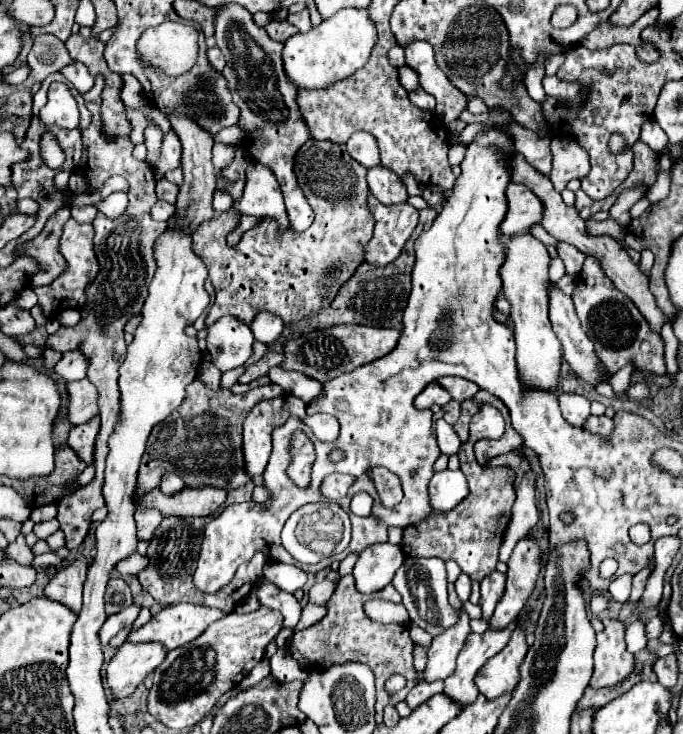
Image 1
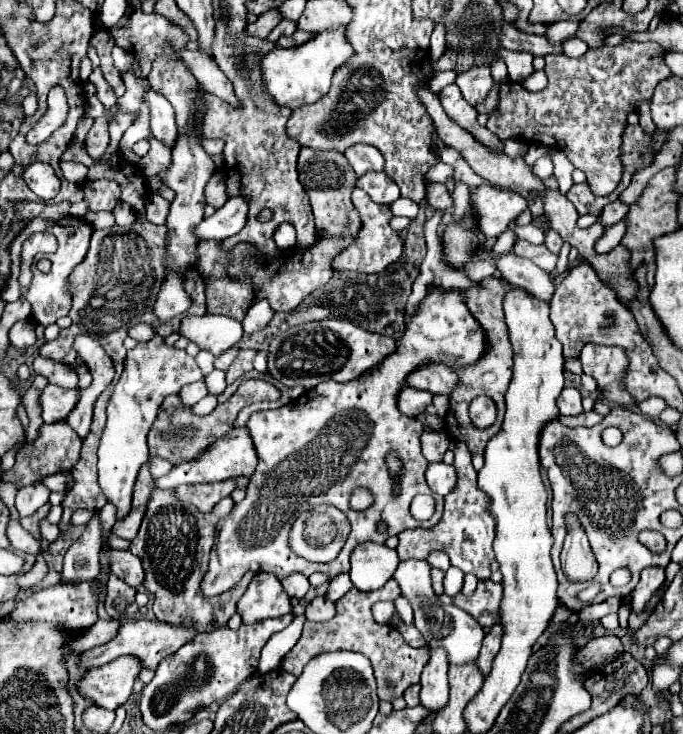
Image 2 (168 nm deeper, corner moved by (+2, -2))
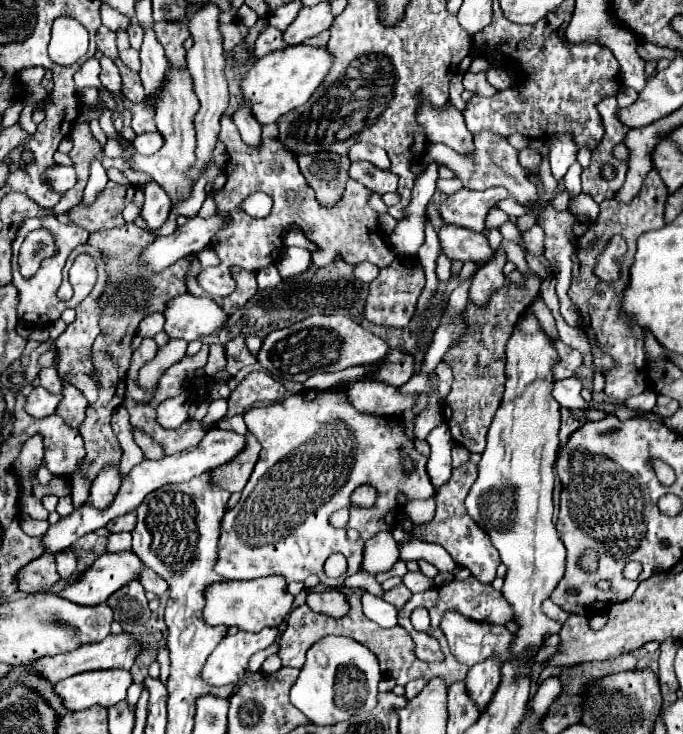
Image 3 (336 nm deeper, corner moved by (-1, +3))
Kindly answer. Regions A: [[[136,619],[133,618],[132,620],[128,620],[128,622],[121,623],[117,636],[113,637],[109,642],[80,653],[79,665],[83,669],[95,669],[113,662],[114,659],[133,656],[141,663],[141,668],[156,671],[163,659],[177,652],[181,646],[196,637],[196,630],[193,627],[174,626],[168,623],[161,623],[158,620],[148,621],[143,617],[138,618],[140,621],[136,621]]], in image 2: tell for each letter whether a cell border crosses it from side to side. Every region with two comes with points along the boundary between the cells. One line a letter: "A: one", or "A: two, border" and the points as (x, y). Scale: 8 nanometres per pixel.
A: one

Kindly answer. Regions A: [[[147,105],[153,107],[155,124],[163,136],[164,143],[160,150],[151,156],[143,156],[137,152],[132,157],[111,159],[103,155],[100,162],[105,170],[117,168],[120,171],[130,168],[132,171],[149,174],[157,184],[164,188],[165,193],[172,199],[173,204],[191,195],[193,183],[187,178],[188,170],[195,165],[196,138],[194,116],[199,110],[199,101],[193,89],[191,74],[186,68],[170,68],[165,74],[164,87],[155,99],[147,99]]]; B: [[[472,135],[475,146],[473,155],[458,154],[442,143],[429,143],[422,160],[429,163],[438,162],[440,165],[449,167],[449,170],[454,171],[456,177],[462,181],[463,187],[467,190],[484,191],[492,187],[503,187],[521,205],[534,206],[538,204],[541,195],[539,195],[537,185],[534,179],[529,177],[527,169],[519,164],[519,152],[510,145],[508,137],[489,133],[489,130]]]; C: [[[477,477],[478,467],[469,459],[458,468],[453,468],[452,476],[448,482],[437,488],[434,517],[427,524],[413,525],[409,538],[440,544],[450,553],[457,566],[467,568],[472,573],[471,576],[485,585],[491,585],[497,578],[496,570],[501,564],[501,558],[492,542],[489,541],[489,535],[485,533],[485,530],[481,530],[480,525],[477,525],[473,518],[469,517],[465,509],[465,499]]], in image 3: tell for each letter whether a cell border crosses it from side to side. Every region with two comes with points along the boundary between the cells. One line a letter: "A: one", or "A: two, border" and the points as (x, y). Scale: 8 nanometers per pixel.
A: one
B: one
C: one

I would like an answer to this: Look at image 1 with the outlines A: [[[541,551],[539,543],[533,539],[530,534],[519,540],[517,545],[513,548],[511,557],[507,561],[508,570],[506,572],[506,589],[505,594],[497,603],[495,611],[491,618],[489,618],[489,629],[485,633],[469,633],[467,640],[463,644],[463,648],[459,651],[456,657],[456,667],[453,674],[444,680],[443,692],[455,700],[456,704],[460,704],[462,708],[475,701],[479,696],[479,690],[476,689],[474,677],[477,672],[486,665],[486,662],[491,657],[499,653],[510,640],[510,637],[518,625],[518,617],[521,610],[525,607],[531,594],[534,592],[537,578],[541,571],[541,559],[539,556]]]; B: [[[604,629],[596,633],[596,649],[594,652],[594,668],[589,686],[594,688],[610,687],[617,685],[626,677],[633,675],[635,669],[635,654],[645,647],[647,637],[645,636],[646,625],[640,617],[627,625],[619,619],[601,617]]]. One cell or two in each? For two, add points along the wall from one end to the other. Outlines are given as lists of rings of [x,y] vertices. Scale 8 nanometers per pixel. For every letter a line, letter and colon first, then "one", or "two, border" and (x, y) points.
A: two, border (516, 620), (514, 619), (502, 628), (490, 627)
B: two, border (626, 626), (624, 629), (624, 646), (634, 655)

